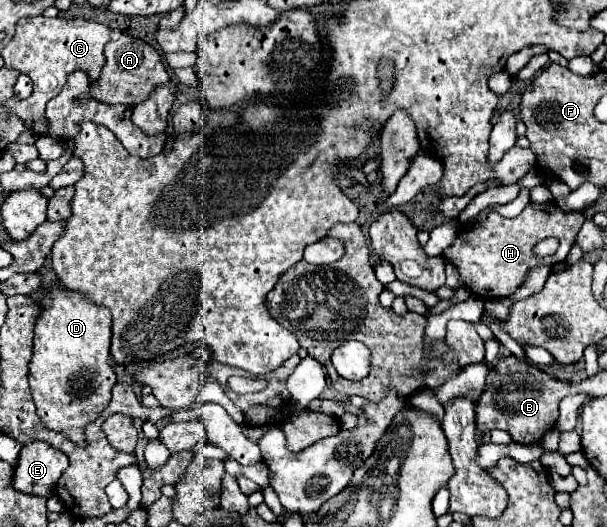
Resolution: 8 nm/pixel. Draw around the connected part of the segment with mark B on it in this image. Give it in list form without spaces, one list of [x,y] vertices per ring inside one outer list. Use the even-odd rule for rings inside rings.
[[[503,357],[495,367],[491,367],[487,389],[481,395],[481,403],[475,407],[477,431],[503,429],[515,443],[541,443],[543,435],[555,427],[559,417],[559,401],[567,395],[577,393],[577,387],[555,379],[551,373],[527,365],[517,357]]]

